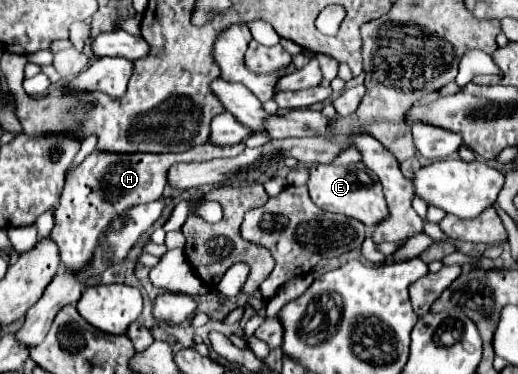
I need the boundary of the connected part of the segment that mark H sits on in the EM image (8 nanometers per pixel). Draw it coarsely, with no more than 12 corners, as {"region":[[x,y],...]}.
{"region":[[89,154],[67,172],[51,232],[67,270],[93,256],[113,216],[163,194],[179,154]]}

